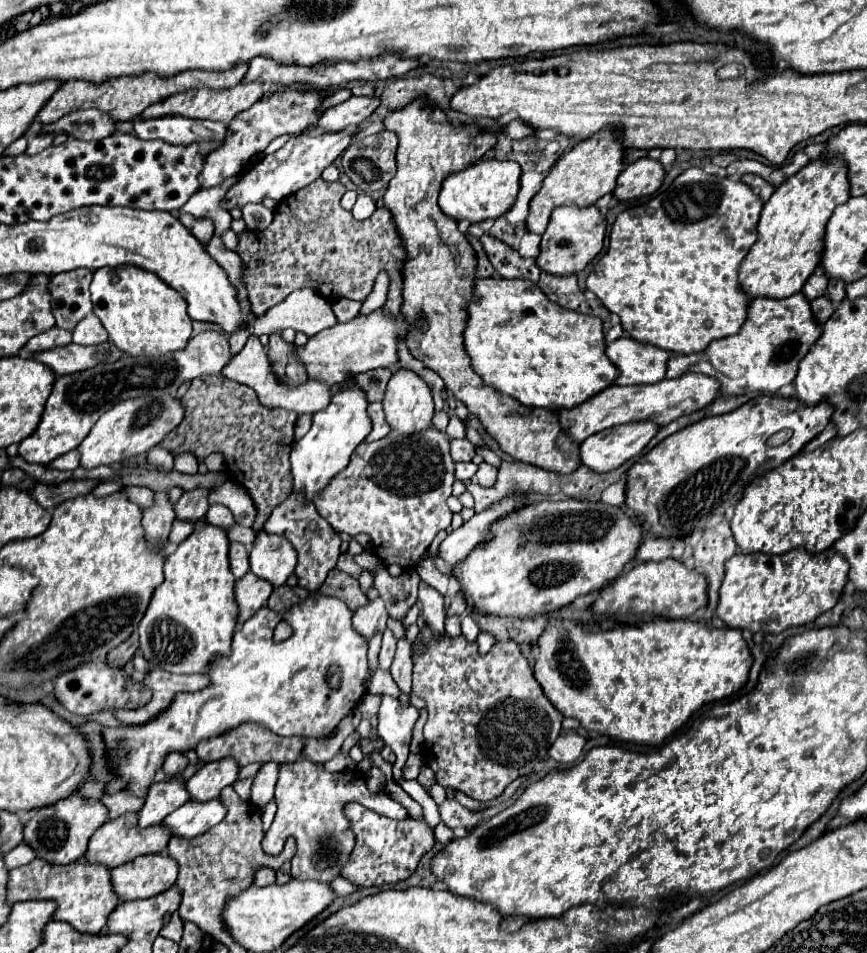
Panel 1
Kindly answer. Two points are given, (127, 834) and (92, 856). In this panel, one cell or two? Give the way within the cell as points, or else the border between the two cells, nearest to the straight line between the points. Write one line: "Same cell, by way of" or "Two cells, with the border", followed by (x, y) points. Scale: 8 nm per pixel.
Same cell, by way of (110, 833)

